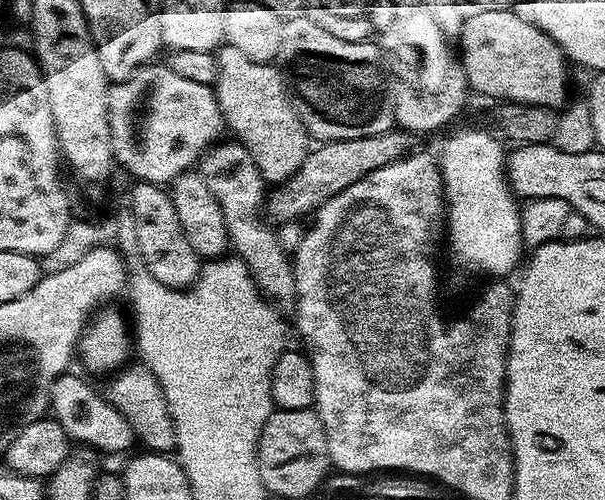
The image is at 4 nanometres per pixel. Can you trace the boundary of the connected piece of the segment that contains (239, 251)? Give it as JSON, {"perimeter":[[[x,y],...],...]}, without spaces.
{"perimeter":[[[235,140],[217,141],[208,147],[198,163],[198,172],[206,180],[206,188],[214,192],[214,200],[222,208],[226,220],[228,240],[235,257],[246,264],[256,287],[269,302],[277,307],[291,307],[296,301],[296,272],[293,259],[280,247],[273,227],[267,221],[260,222],[262,207],[266,202],[266,183],[258,172],[250,152]]]}

